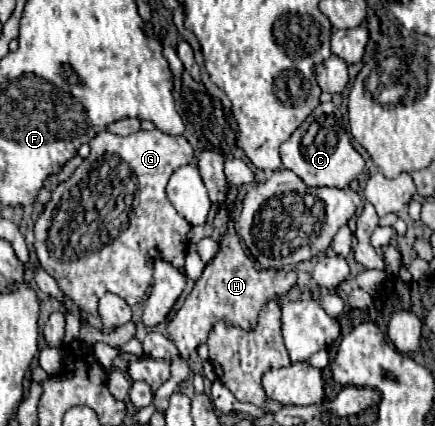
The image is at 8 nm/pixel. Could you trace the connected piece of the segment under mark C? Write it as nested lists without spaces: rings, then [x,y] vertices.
[[[320,103],[306,121],[280,145],[280,159],[286,169],[294,171],[306,185],[344,189],[364,169],[362,155],[352,147],[350,135],[344,129],[342,113],[334,103]]]

